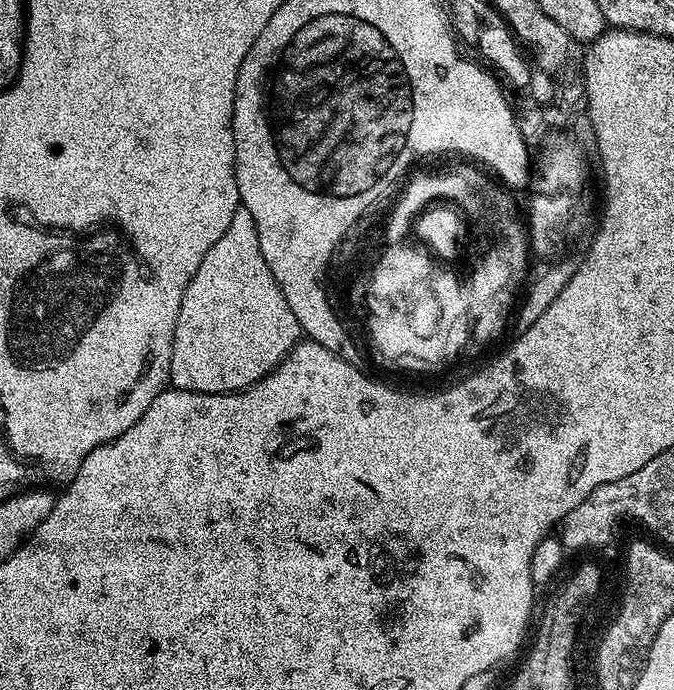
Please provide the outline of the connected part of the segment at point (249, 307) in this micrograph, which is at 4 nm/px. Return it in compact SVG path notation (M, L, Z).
M241 206L234 218L230 218L226 234L206 250L202 266L190 278L186 294L182 294L168 371L171 387L184 392L243 392L273 372L301 339L298 318L294 318L294 310L290 310L282 290L278 290L278 282L274 282L274 274L270 274L270 266L266 266L266 258L262 258L258 226L254 226L250 210Z

